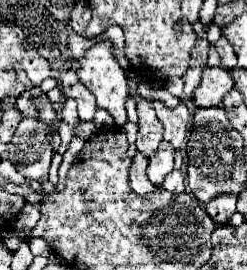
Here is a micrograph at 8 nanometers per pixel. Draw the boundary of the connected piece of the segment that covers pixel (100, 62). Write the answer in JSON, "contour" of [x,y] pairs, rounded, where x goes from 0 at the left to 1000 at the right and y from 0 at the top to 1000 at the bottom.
{"contour":[[[425,148],[360,178],[328,215],[312,274],[393,363],[393,393],[425,400],[474,467],[498,467],[514,452],[506,378],[522,363],[522,296],[457,200],[457,163]]]}

